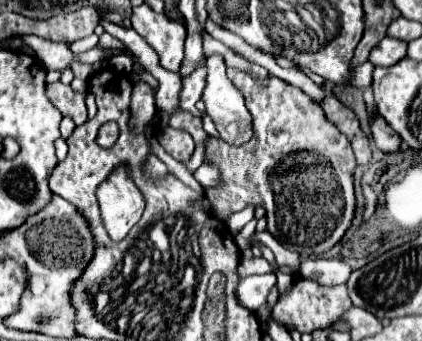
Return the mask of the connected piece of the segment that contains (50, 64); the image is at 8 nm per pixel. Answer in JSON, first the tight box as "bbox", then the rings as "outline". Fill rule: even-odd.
{"bbox":[19,36,76,70],"outline":[[[19,36],[19,38],[26,40],[34,48],[34,52],[42,58],[46,70],[62,70],[62,68],[68,68],[70,62],[76,56],[76,54],[72,54],[68,50],[66,44],[60,44],[60,42],[48,42],[48,40],[38,38],[38,36]]]}

